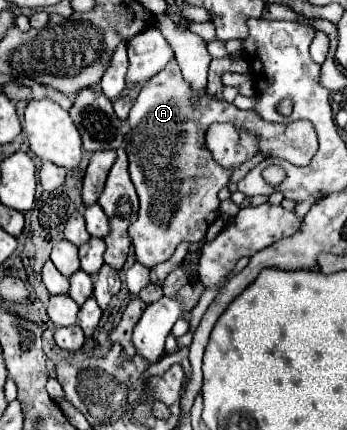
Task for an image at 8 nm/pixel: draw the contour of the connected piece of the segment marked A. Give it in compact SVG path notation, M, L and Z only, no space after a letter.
M171 61L161 73L149 79L129 113L131 131L125 135L129 139L129 175L141 201L139 217L129 225L129 237L135 249L135 261L149 269L167 261L181 241L201 241L209 225L219 217L217 193L227 185L231 173L219 169L205 149L205 131L211 121L229 121L239 129L255 133L261 137L261 153L287 159L293 165L309 165L317 153L317 133L311 121L267 123L255 111L241 111L233 103L207 99L205 93L201 93L199 109L193 109L189 103L191 89L187 87L179 67Z

